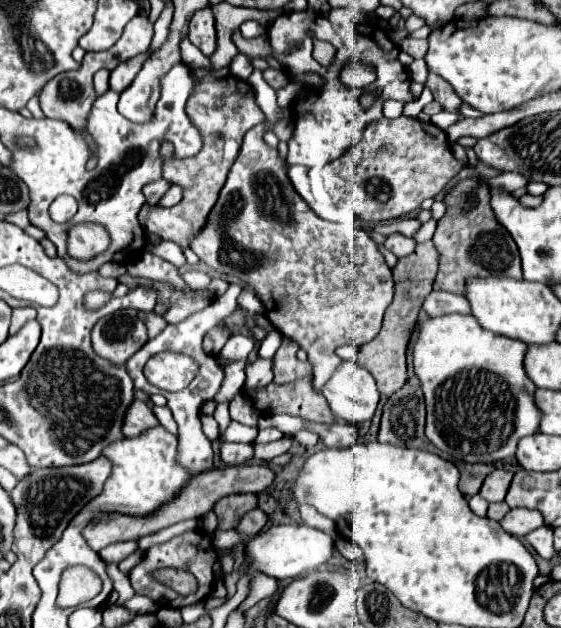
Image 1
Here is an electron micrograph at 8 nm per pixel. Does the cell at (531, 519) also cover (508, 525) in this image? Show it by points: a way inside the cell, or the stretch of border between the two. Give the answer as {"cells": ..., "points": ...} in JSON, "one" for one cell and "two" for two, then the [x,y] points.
{"cells":"one","points":[[519,518]]}

